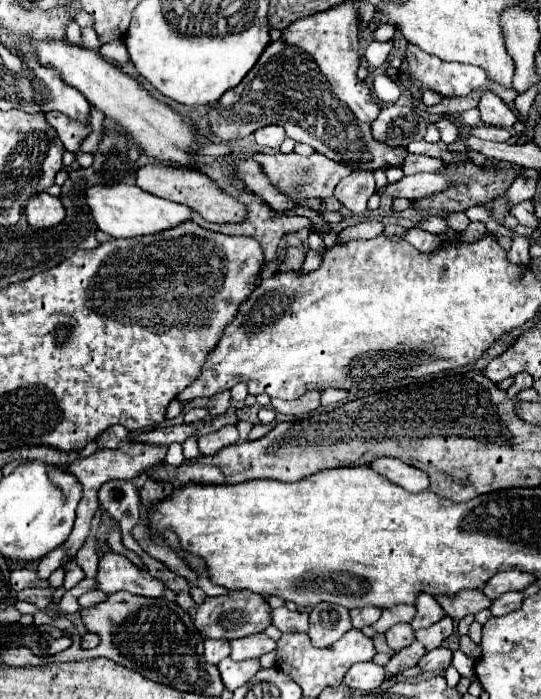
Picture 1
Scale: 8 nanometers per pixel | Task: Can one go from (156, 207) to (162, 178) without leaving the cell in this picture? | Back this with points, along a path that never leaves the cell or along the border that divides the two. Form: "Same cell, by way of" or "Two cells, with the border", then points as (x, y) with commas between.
Two cells, with the border (135, 185), (154, 196), (158, 196), (158, 198), (165, 198), (166, 200), (186, 205), (193, 211)

